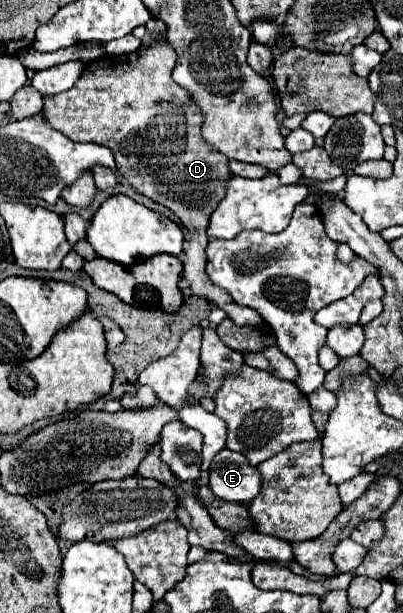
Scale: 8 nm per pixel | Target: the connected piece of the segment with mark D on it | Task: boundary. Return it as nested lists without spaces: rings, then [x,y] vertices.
[[[168,42],[156,48],[140,48],[126,56],[104,56],[86,66],[78,82],[62,94],[44,98],[44,116],[52,128],[64,132],[76,142],[96,142],[114,152],[116,166],[130,186],[146,198],[166,206],[184,228],[192,234],[188,250],[182,256],[184,278],[196,296],[204,296],[220,306],[238,326],[262,326],[256,310],[240,306],[210,282],[206,276],[206,246],[208,218],[224,198],[224,184],[232,176],[228,158],[204,144],[200,136],[200,108],[188,100],[188,92],[172,80],[176,54]]]

